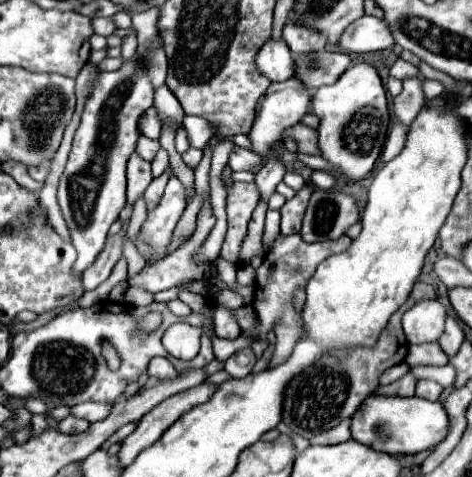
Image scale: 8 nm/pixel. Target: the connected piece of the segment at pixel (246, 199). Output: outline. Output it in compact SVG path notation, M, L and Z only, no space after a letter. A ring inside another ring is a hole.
M223 177L227 187L227 217L229 217L229 231L225 243L221 247L221 257L227 261L239 261L239 249L247 235L247 223L251 219L253 209L259 203L259 189L255 183L233 183Z

